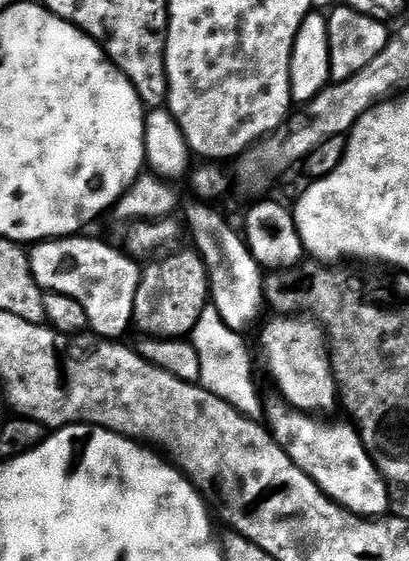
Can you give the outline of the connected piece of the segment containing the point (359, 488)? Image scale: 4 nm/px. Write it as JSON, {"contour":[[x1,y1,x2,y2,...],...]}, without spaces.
{"contour":[[283,401,269,402,266,407,266,426,276,439,276,444,290,456,294,465,302,469,302,473,310,476,338,506,344,507,350,513,361,515,364,519,380,519,390,511,388,501,388,486,380,476,380,470,368,456,368,450,362,445,360,433,355,426,344,423,319,423,319,418,311,414,295,410]]}

